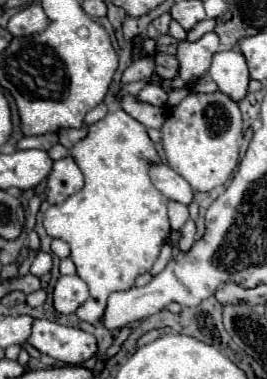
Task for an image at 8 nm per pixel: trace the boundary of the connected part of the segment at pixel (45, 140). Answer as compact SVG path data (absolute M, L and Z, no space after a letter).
M39 135L39 137L23 137L17 143L17 149L49 149L55 143L55 135Z

